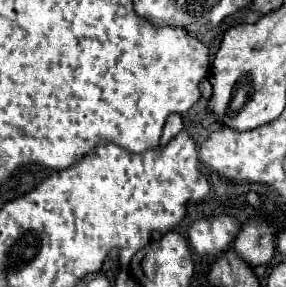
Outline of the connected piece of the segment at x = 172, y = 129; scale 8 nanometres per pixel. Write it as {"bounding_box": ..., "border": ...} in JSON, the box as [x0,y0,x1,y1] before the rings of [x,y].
{"bounding_box":[158,113,182,149],"border":[[[174,113],[174,115],[170,115],[170,117],[166,119],[166,125],[164,125],[164,131],[162,131],[162,137],[160,137],[160,145],[158,145],[158,149],[162,149],[162,145],[168,143],[170,137],[178,135],[180,131],[182,131],[182,117],[180,117],[178,113]]]}

